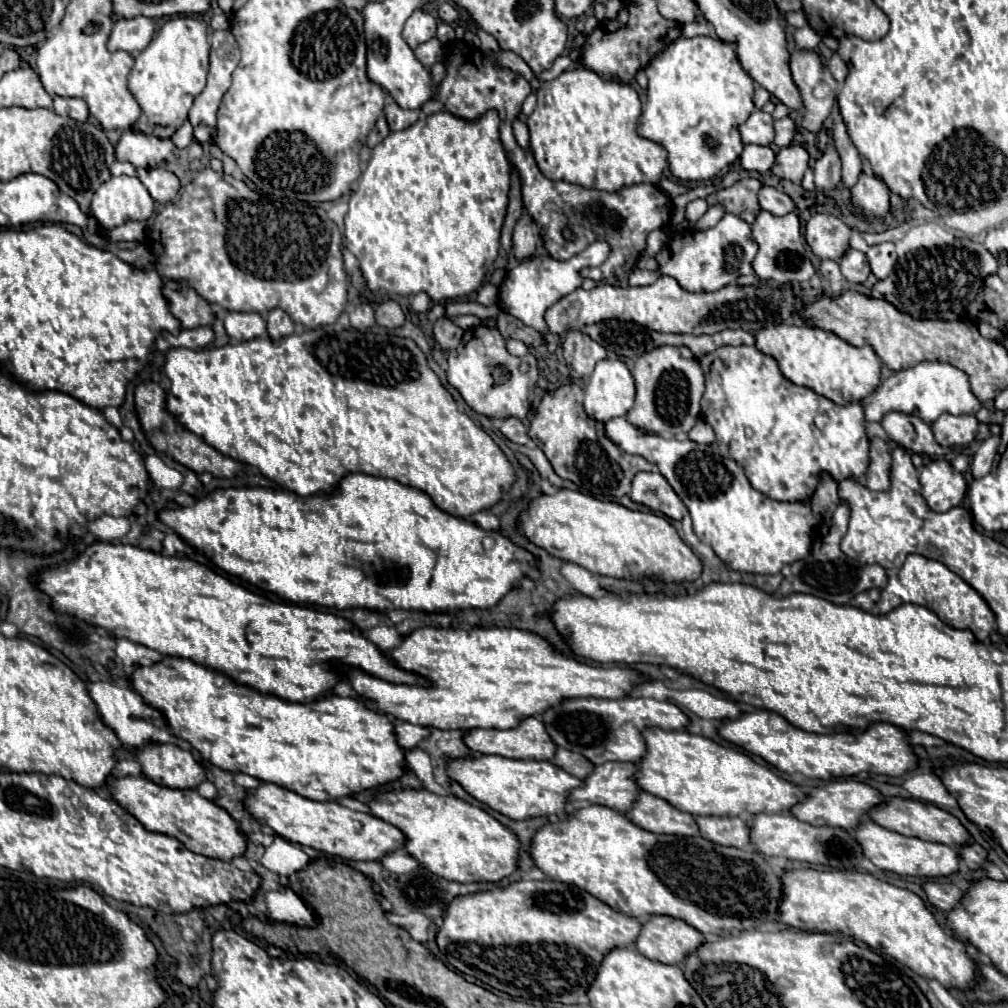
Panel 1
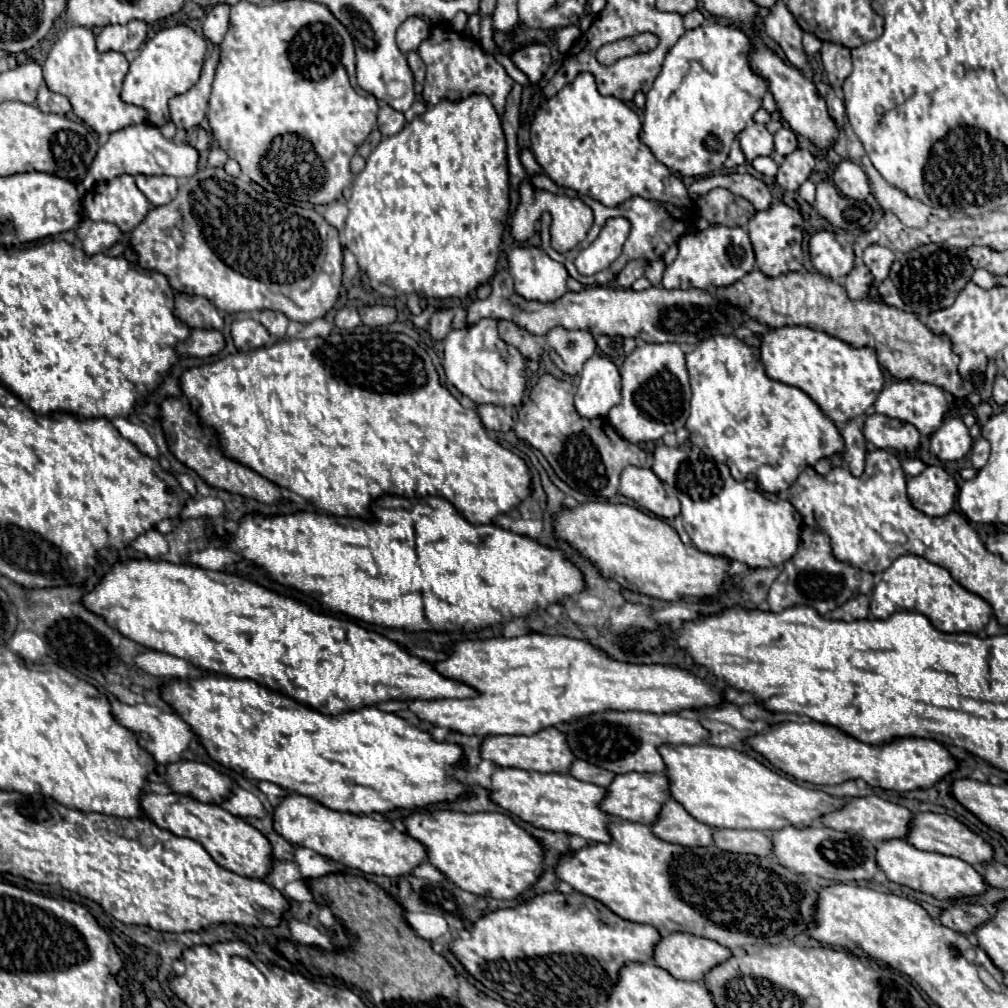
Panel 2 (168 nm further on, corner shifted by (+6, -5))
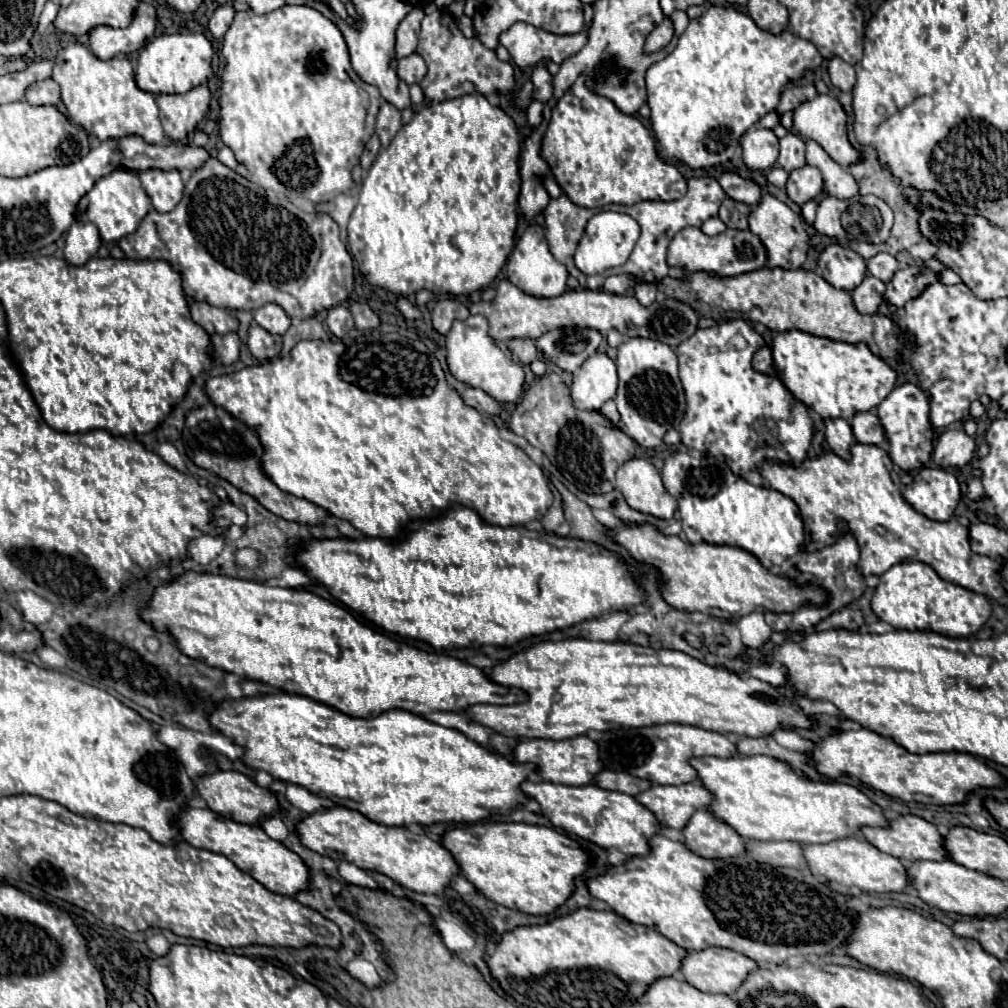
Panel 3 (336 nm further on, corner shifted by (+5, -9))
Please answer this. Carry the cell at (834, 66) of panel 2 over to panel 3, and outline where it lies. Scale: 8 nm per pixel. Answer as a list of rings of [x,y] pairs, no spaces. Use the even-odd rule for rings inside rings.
[[[833,57],[829,61],[829,77],[831,77],[831,83],[837,89],[841,89],[845,93],[851,93],[851,89],[855,85],[855,69],[853,69],[853,65],[845,63],[839,57]]]

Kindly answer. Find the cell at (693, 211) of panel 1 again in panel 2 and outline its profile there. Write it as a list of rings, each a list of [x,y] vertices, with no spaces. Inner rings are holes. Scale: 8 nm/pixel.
[[[580,73],[572,83],[560,89],[554,97],[542,101],[536,107],[532,123],[530,123],[530,151],[534,153],[544,173],[556,185],[574,189],[580,195],[588,195],[592,199],[598,199],[602,205],[614,207],[626,201],[628,197],[640,195],[644,199],[666,201],[666,203],[674,203],[676,207],[692,209],[692,199],[688,197],[684,183],[676,175],[672,175],[670,169],[662,165],[654,157],[654,153],[638,139],[640,127],[642,127],[640,117],[624,101],[616,97],[600,95],[596,89],[594,77],[590,73]]]

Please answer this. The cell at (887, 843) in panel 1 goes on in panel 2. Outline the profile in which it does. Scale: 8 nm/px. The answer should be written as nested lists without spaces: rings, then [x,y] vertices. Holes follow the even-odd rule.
[[[904,839],[882,841],[876,849],[876,863],[890,881],[934,895],[936,899],[956,899],[960,895],[980,895],[986,891],[986,883],[982,875],[966,861],[950,855],[920,851],[914,845],[906,843]]]

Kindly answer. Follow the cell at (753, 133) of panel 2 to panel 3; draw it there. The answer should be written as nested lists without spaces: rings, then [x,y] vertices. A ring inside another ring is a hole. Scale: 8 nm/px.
[[[755,127],[749,129],[743,139],[743,163],[753,171],[767,171],[775,165],[779,155],[779,139],[771,129]]]

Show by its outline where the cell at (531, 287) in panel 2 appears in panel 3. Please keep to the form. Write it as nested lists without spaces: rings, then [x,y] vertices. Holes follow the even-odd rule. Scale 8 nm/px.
[[[529,225],[525,229],[525,233],[519,237],[513,253],[507,259],[507,279],[517,285],[519,289],[523,289],[529,295],[535,297],[557,297],[561,293],[565,293],[565,283],[567,283],[567,269],[565,265],[561,265],[549,251],[545,235],[543,235],[543,227],[541,225]]]

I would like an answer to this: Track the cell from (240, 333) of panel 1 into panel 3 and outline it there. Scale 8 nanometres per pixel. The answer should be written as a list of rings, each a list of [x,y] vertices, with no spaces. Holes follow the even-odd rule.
[[[253,323],[249,329],[247,347],[259,361],[269,361],[281,353],[283,339],[281,339],[281,335],[271,335],[263,327]]]

